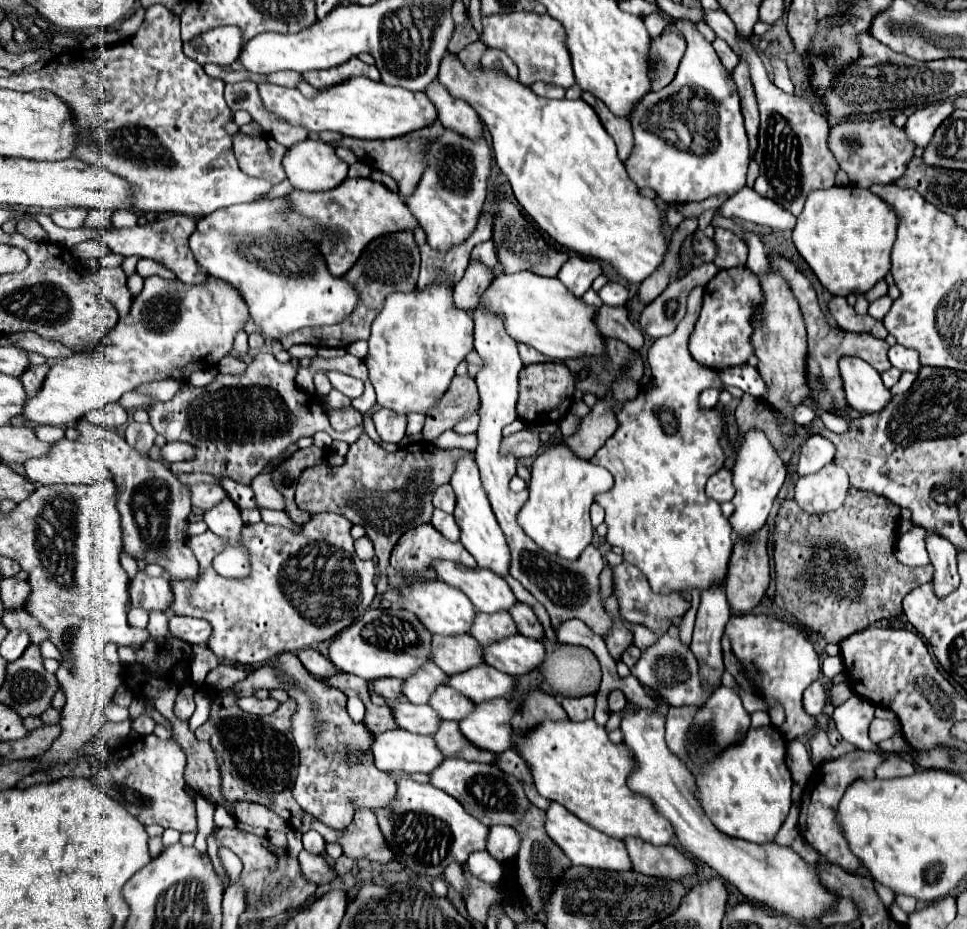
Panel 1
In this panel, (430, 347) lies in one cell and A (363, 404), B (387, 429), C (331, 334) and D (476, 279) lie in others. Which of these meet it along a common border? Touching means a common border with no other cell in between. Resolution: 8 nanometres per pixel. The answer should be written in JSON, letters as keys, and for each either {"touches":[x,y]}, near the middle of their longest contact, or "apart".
{"A":{"touches":[373,389]},"B":{"touches":[393,410]},"C":{"touches":[383,304]},"D":{"touches":[455,304]}}

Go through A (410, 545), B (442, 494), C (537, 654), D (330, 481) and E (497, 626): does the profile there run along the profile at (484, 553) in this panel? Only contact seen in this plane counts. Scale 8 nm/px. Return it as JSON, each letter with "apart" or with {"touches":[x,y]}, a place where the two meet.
{"A":{"touches":[469,552]},"B":{"touches":[454,496]},"C":"apart","D":{"touches":[454,466]},"E":"apart"}

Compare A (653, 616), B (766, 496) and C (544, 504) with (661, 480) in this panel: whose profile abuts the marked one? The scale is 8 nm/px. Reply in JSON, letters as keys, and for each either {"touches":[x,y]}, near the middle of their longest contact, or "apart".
{"A":{"touches":[648,581]},"B":{"touches":[731,529]},"C":{"touches":[608,472]}}

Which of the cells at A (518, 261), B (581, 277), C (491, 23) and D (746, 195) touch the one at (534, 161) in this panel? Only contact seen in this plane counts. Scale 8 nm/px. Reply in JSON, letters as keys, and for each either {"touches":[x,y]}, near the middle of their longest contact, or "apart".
{"A":{"touches":[537,227]},"B":{"touches":[589,258]},"C":{"touches":[522,83]},"D":"apart"}

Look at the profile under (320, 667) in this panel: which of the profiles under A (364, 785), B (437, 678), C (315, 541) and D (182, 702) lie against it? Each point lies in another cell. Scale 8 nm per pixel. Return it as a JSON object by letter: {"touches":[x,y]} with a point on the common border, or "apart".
{"A":{"touches":[308,670]},"B":"apart","C":{"touches":[304,649]},"D":"apart"}

